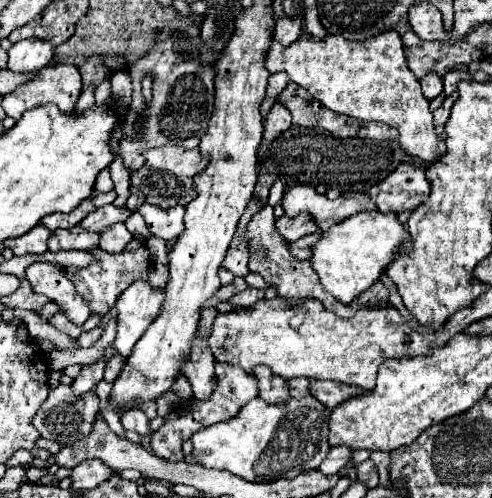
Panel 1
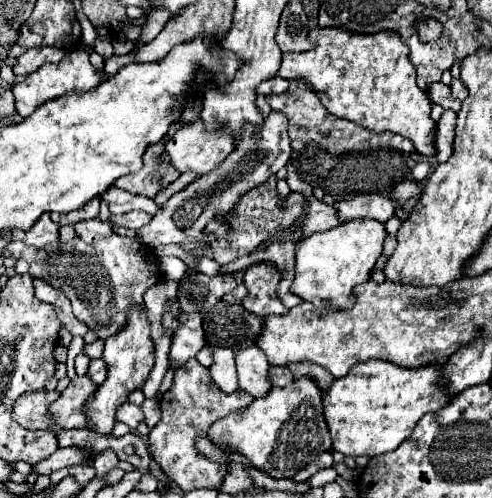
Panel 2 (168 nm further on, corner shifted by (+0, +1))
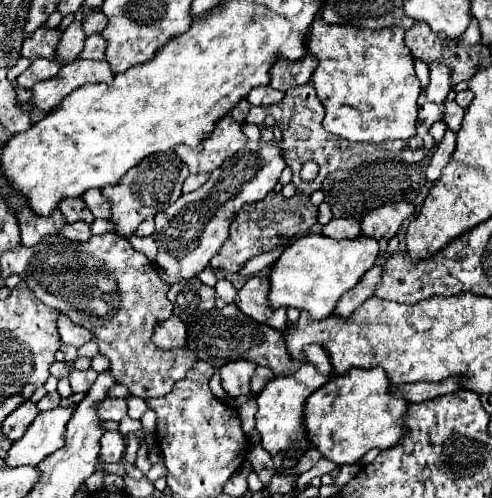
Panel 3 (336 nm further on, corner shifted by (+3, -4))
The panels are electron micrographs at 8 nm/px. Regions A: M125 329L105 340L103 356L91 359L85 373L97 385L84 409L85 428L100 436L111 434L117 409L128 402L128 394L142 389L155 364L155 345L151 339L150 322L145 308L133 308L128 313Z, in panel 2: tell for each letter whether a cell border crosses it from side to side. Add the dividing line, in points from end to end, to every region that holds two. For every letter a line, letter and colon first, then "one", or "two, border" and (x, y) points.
A: two, border (101, 357), (106, 366), (106, 373), (104, 380), (97, 386)

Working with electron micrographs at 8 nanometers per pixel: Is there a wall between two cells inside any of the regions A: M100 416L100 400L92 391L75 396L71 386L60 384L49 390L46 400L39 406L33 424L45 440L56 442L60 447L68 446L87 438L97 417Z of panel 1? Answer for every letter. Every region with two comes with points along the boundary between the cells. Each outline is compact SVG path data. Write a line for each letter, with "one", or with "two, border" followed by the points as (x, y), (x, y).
A: one

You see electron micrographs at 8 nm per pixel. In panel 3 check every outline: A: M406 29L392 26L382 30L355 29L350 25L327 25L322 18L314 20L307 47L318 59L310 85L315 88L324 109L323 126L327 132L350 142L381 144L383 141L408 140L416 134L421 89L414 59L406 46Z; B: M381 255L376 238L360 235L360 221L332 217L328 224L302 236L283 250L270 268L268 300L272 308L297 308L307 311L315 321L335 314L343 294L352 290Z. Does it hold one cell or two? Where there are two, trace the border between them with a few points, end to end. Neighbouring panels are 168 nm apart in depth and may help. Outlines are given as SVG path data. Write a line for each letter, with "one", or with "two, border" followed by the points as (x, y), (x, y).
A: one
B: two, border (318, 232), (337, 239), (360, 235)

